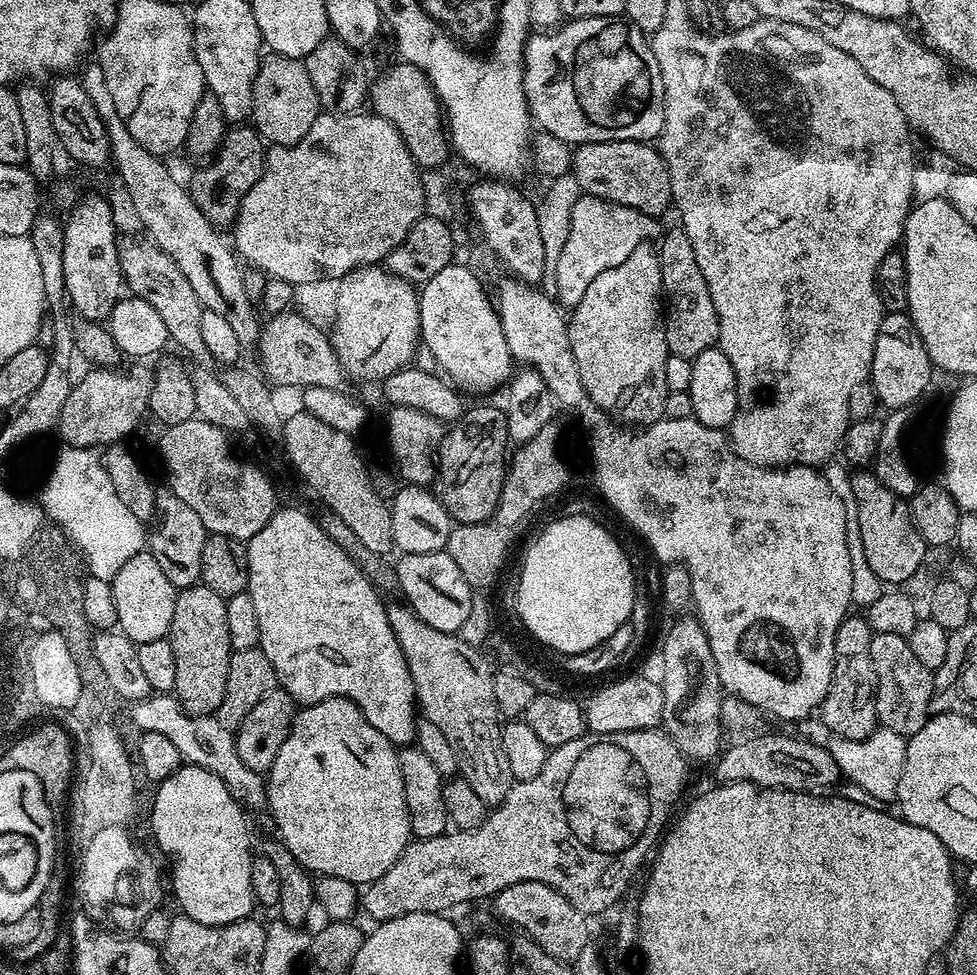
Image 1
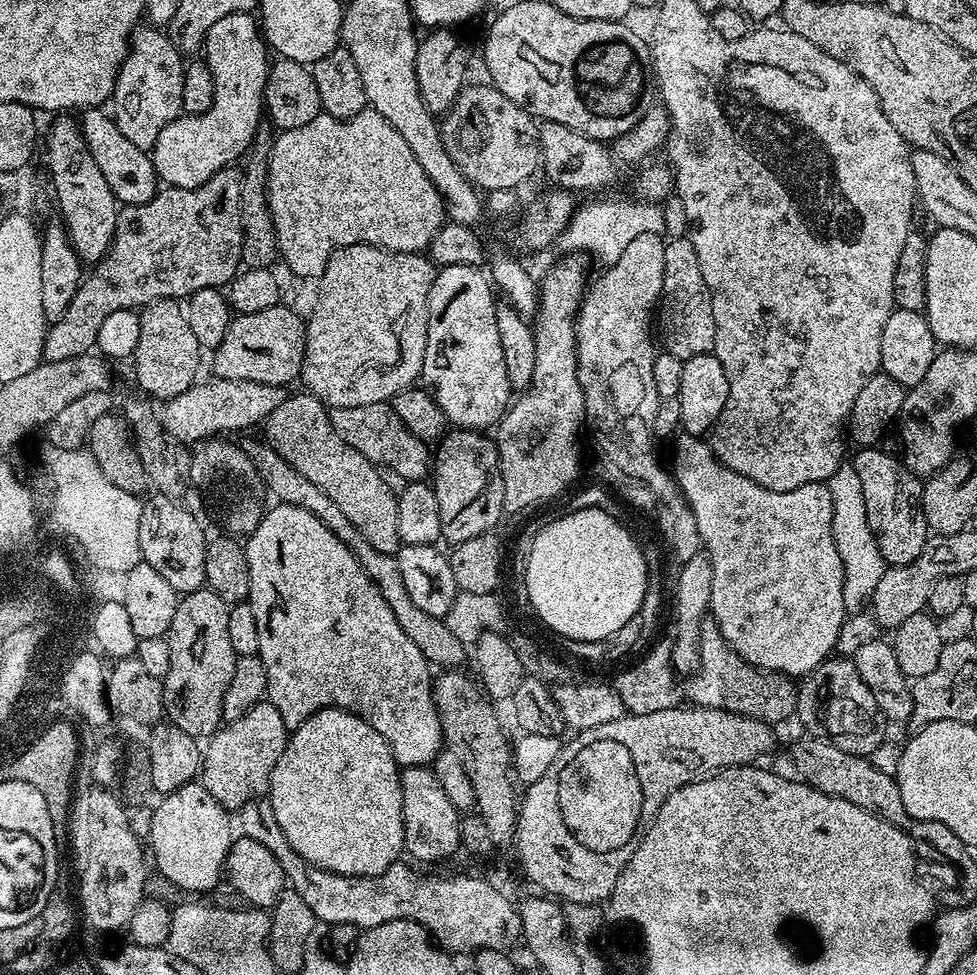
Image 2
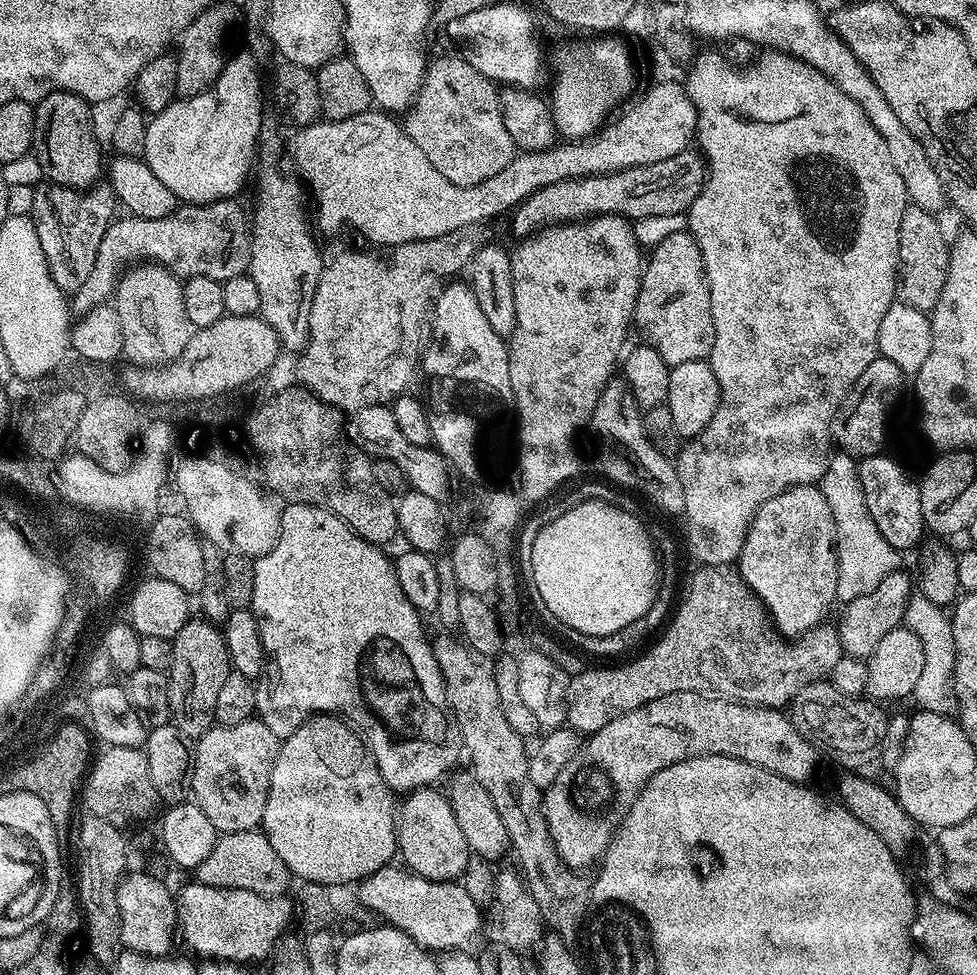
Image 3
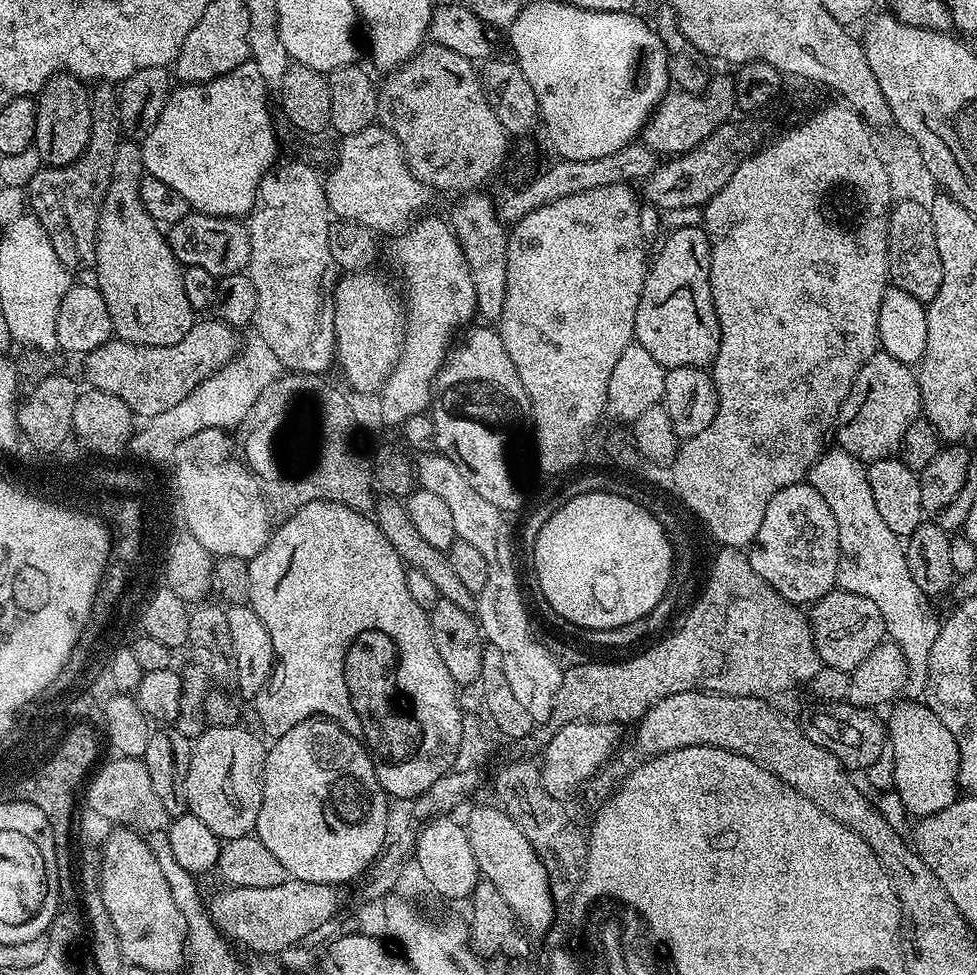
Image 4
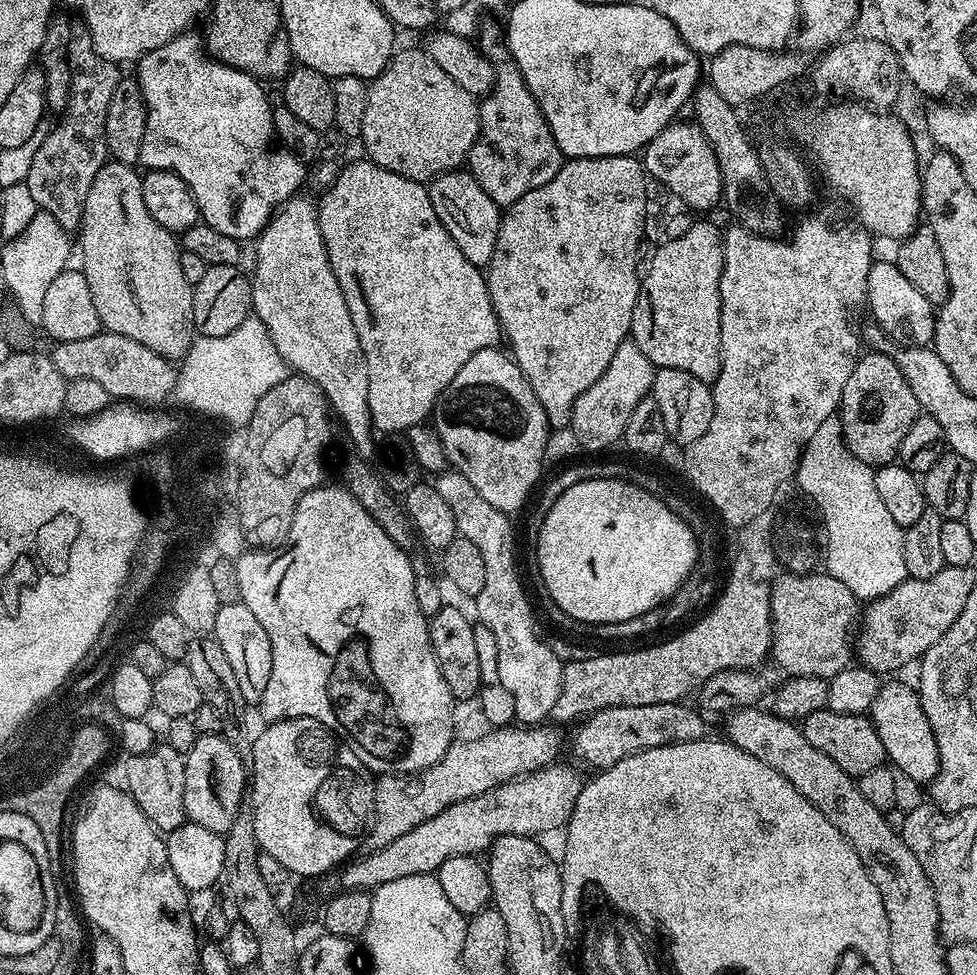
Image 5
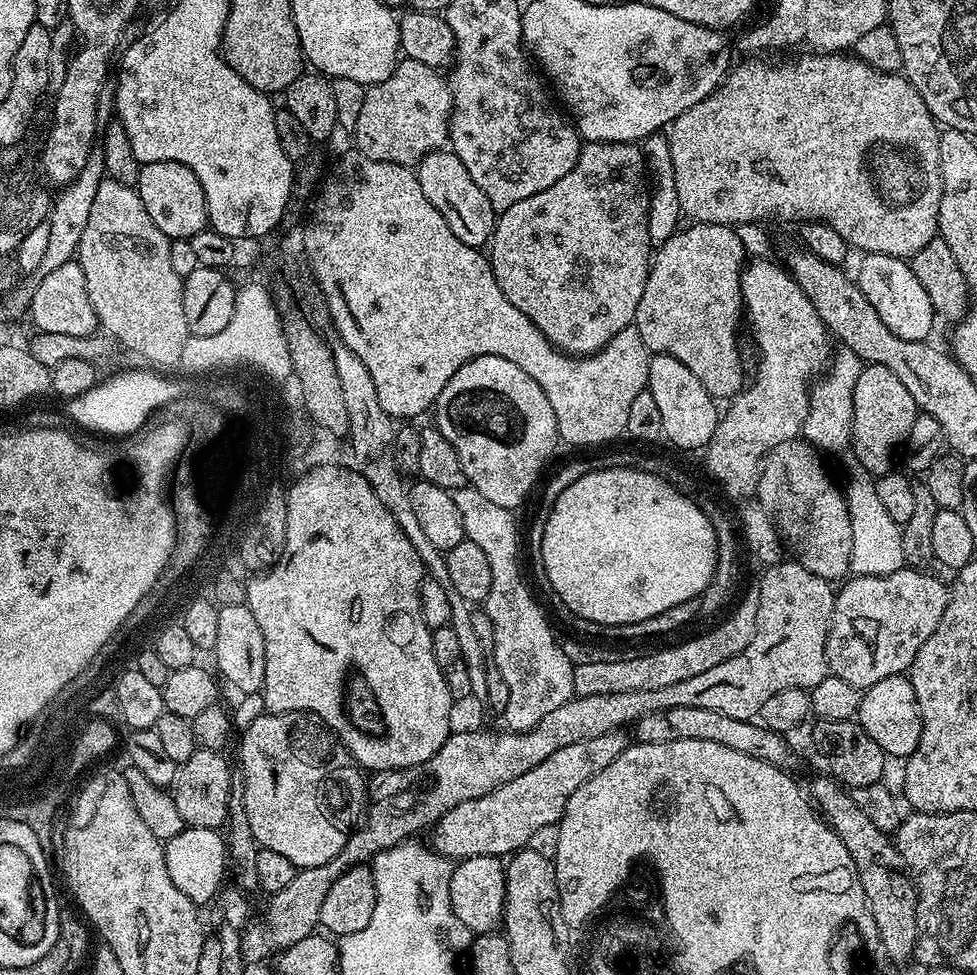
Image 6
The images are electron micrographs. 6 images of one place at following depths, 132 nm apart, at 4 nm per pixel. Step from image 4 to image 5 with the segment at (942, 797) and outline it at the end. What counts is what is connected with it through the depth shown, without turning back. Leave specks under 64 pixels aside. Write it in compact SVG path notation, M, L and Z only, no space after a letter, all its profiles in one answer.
M892 678L881 683L878 694L870 709L872 725L878 730L878 738L882 738L884 755L887 763L901 777L909 776L918 783L927 785L936 777L939 764L937 762L938 742L934 738L934 730L930 726L930 718L926 718L926 710L922 710L920 693L902 681Z

